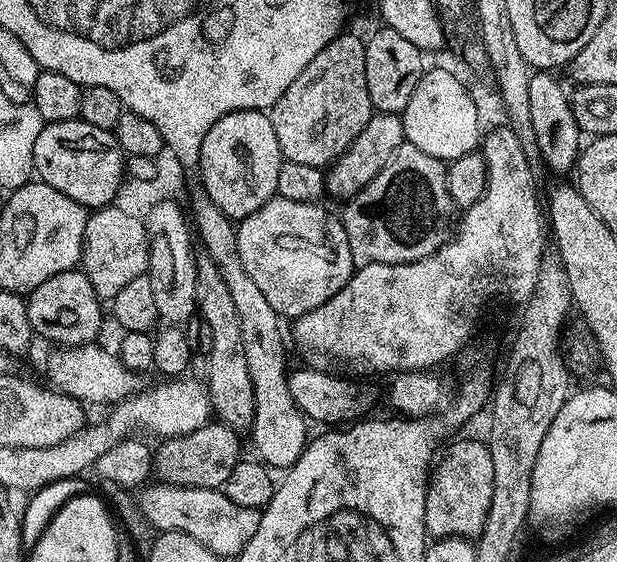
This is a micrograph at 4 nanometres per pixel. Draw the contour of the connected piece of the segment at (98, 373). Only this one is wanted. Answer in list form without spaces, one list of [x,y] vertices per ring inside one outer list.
[[[99,343],[82,347],[59,347],[54,352],[47,361],[47,369],[51,372],[50,384],[57,387],[60,393],[67,393],[88,406],[107,404],[107,407],[114,407],[126,397],[140,392],[140,374],[119,360],[112,350],[110,353],[102,349]]]

